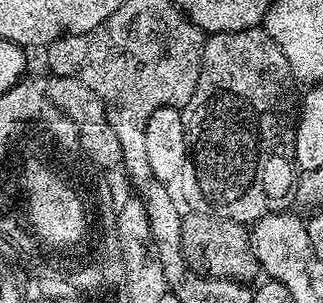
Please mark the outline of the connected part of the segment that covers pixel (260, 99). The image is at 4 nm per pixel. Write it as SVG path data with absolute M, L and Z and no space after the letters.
M261 27L231 33L210 34L205 41L199 85L191 101L180 108L186 133L186 157L179 178L180 198L190 212L207 213L236 223L252 225L274 211L284 211L293 195L295 172L295 133L299 110L299 90L283 49L275 45Z

